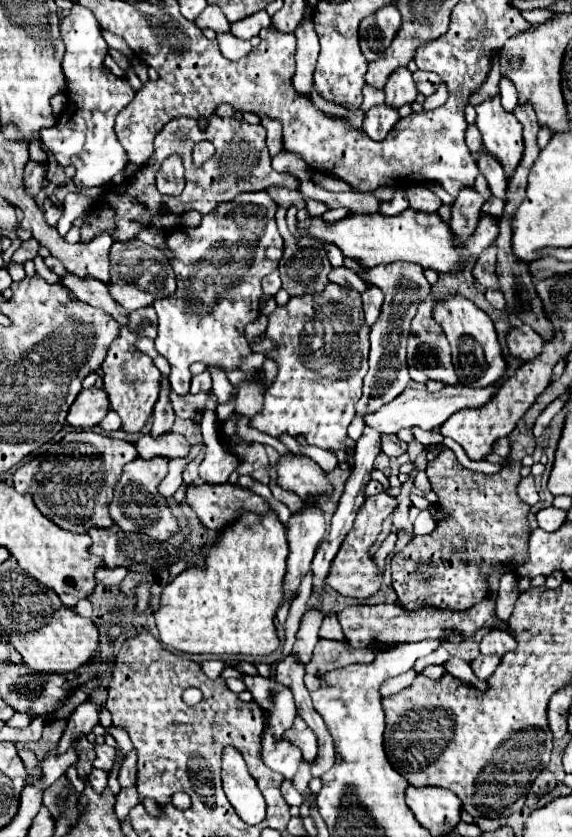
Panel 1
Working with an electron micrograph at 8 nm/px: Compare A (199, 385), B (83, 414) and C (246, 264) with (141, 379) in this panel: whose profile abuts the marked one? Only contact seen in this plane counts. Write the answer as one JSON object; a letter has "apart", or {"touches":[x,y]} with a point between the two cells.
{"A":"apart","B":{"touches":[107,397]},"C":{"touches":[156,323]}}

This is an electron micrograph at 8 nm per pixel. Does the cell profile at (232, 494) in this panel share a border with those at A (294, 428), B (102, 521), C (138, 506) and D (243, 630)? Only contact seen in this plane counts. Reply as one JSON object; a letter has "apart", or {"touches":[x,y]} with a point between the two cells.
{"A":"apart","B":"apart","C":"apart","D":{"touches":[239,516]}}

